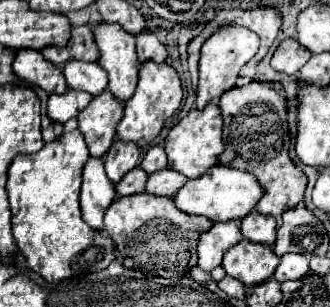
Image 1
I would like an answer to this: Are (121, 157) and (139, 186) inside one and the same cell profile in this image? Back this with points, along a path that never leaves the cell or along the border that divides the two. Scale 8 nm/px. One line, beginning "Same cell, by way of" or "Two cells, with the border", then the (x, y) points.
Two cells, with the border (116, 185), (119, 185), (120, 181), (122, 181), (122, 179), (126, 177), (126, 175), (130, 173), (131, 170), (134, 170), (137, 167)

